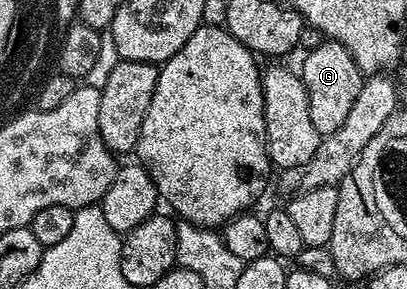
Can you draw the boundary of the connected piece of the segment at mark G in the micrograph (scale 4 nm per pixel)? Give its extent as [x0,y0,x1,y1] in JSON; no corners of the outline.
[301,39,365,135]

